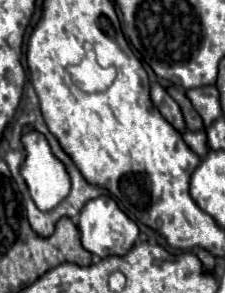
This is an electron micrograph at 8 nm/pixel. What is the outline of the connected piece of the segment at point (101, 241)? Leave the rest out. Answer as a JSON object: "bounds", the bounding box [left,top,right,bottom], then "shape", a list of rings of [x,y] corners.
{"bounds":[80,196,138,258],"shape":[[[100,196],[90,200],[82,212],[80,212],[80,240],[82,246],[90,252],[96,254],[98,258],[106,258],[106,256],[124,256],[132,244],[138,238],[138,226],[134,220],[130,220],[120,208],[118,204],[110,198],[110,196]]]}

